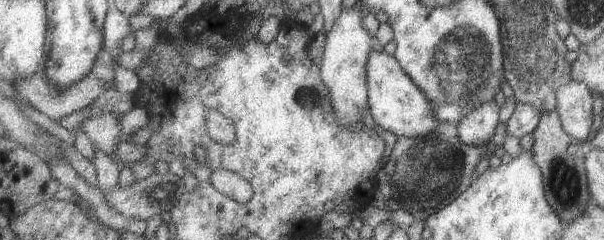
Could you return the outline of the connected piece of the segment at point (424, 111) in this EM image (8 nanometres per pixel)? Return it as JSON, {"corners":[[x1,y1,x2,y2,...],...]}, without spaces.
{"corners":[[371,50,367,60,368,104,376,124,399,136,415,138,436,130,440,120,435,118,432,100,415,86,397,58,385,51]]}

